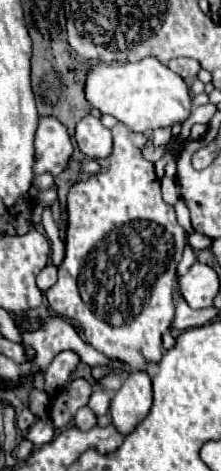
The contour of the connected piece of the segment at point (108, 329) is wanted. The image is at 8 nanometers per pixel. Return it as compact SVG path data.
M126 125L112 127L114 151L110 155L108 171L90 175L86 181L76 181L68 193L68 233L66 257L58 267L58 281L46 291L50 307L64 319L76 319L84 331L86 341L124 365L124 371L148 371L148 365L158 365L162 359L162 333L170 329L174 319L172 287L176 279L176 265L182 259L186 245L186 231L178 225L174 207L164 203L160 195L160 181L154 165L144 159L142 149L150 139L148 133L134 133Z

